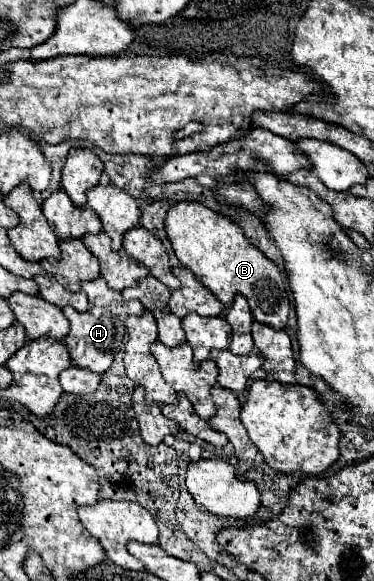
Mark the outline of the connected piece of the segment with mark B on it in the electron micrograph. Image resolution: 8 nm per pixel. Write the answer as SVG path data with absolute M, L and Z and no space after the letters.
M181 201L169 209L165 231L181 265L189 269L225 307L231 305L235 293L241 293L247 297L255 321L273 329L285 327L289 315L287 283L281 277L279 267L245 239L239 225L201 203Z

